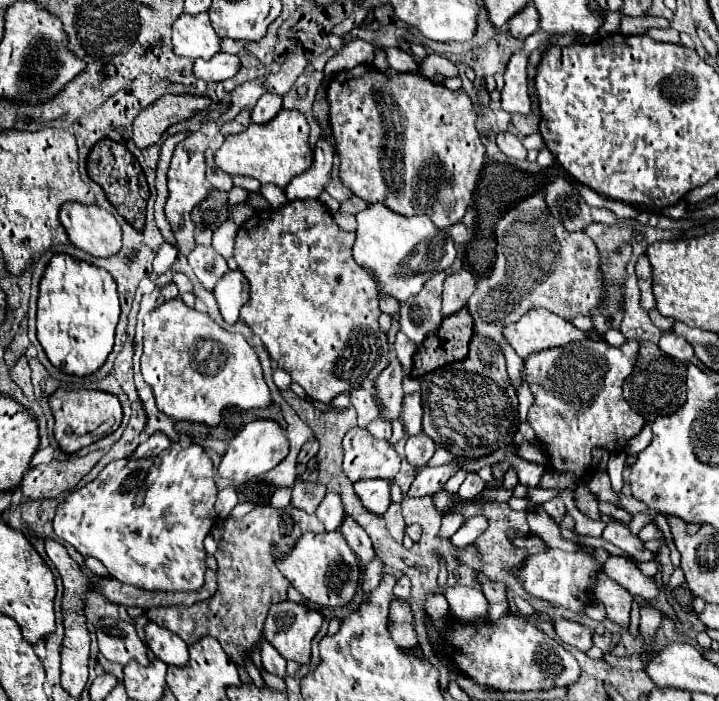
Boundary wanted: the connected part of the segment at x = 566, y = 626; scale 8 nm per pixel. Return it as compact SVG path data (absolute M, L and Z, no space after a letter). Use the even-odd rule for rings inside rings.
M561 618L555 622L555 630L557 630L557 636L567 642L567 644L578 648L581 651L588 651L593 642L593 634L579 622L573 622L573 620L567 620L567 618Z

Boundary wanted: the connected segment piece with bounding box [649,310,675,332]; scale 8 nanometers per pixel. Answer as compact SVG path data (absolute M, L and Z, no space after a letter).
M649 310L649 316L651 316L651 320L653 320L653 324L659 328L659 330L663 330L663 332L667 332L667 330L671 330L671 326L673 326L673 318L665 318L665 316L661 316L657 310Z

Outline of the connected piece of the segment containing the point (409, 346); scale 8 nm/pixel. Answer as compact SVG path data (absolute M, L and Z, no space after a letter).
M399 332L397 334L397 338L395 338L395 354L397 354L397 360L401 362L401 366L403 366L403 370L405 372L409 372L411 370L411 366L413 366L413 354L415 354L415 350L417 350L417 346L403 334L403 332Z

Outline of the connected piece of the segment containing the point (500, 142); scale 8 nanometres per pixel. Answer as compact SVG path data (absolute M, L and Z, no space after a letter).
M503 132L497 136L497 146L501 148L503 154L515 158L515 160L525 160L527 158L527 150L521 144L521 140L517 136L513 136L511 132Z

